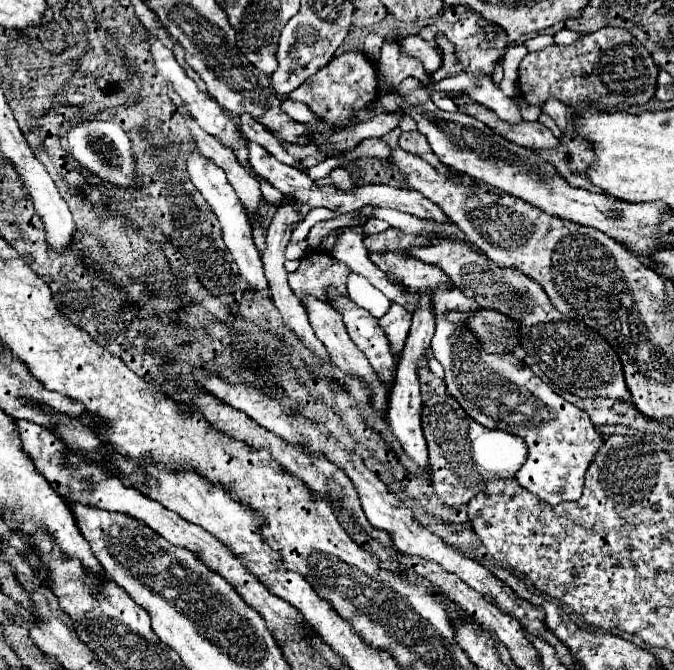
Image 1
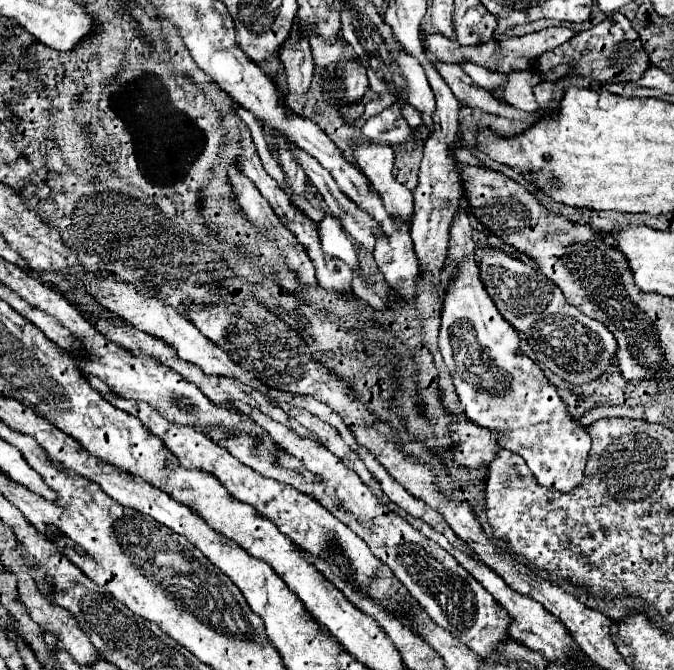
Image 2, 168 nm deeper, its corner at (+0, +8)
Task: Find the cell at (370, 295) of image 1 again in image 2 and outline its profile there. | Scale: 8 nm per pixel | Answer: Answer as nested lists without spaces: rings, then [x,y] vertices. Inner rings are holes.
[[[328,215],[320,225],[320,239],[322,239],[322,249],[334,257],[340,257],[342,261],[346,261],[348,267],[352,267],[352,271],[358,267],[358,257],[354,251],[352,241],[348,241],[348,237],[342,231],[342,223],[340,219]]]

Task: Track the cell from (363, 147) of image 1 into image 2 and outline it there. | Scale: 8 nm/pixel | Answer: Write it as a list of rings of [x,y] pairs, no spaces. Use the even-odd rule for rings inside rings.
[[[396,101],[392,107],[384,109],[380,115],[370,117],[362,127],[364,139],[374,141],[374,143],[400,145],[412,131],[402,117],[404,105],[406,105],[406,101]]]

